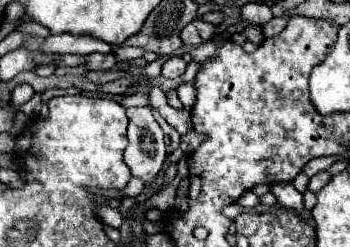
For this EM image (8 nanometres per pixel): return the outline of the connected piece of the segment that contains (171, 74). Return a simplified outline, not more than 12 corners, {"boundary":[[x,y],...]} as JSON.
{"boundary":[[179,55],[163,63],[161,75],[177,79],[187,63]]}

